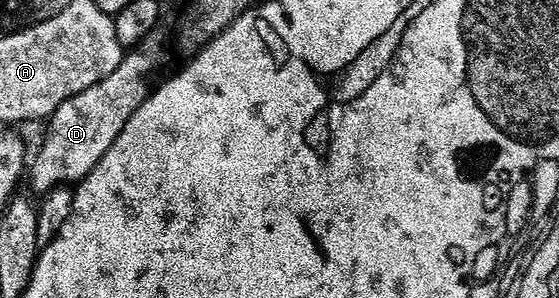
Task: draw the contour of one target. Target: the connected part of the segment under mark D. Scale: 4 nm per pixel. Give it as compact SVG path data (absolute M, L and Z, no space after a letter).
M148 33L138 46L130 52L124 53L121 64L111 76L105 76L105 80L93 84L93 88L85 88L85 92L65 100L61 104L61 108L57 108L57 112L51 115L46 123L46 126L48 125L47 139L44 140L39 155L36 158L34 155L29 166L29 182L31 178L31 186L39 193L39 196L45 196L51 190L58 190L68 184L82 182L89 176L89 172L93 172L93 168L97 168L97 164L105 156L105 152L109 152L109 148L113 148L117 136L121 136L121 132L133 116L133 112L137 112L139 105L147 99L149 86L143 83L143 78L149 77L167 58L166 52L163 51L163 38L155 33Z

